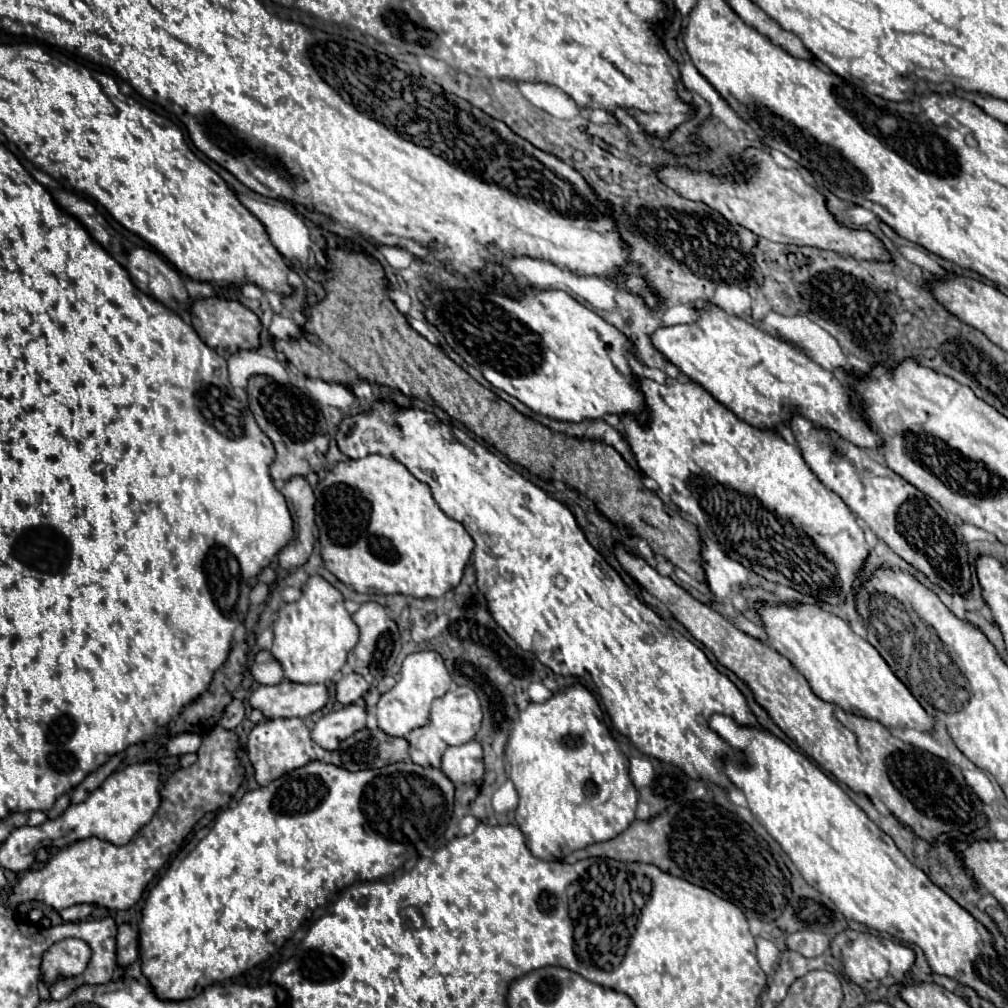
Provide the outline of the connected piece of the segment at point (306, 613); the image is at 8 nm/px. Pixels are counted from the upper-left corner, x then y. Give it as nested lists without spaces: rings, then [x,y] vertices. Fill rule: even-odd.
[[[319,575],[309,577],[309,581],[303,587],[303,595],[301,595],[301,599],[297,603],[285,603],[279,609],[273,633],[275,633],[275,641],[273,641],[271,653],[281,663],[285,677],[289,681],[295,681],[295,683],[329,683],[333,679],[333,675],[345,665],[347,653],[359,641],[359,629],[353,623],[351,615],[345,611],[341,593]]]

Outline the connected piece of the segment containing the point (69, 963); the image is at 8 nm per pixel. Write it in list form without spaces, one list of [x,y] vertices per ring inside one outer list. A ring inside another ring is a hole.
[[[45,951],[41,959],[41,975],[47,985],[59,977],[77,977],[85,971],[89,957],[77,957],[75,951]]]

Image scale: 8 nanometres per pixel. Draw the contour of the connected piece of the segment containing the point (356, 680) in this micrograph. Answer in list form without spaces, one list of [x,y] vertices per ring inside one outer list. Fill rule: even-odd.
[[[351,673],[337,683],[337,701],[343,705],[351,705],[357,699],[361,699],[369,691],[369,687],[371,685],[361,675]]]

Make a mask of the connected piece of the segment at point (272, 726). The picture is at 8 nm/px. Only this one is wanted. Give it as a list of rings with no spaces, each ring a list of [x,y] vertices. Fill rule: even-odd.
[[[267,719],[251,729],[247,741],[247,755],[255,769],[255,781],[263,787],[277,777],[295,771],[311,761],[327,761],[329,753],[311,739],[311,733],[303,719]]]

